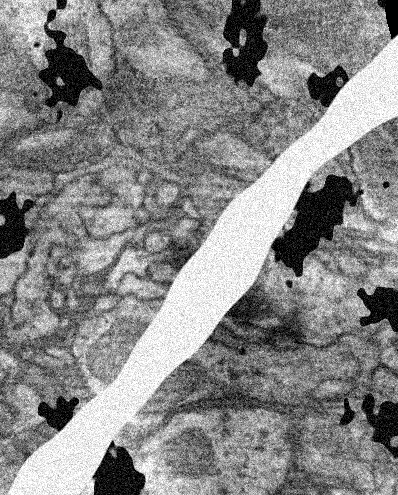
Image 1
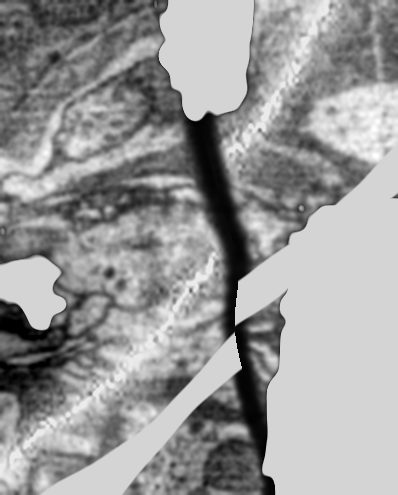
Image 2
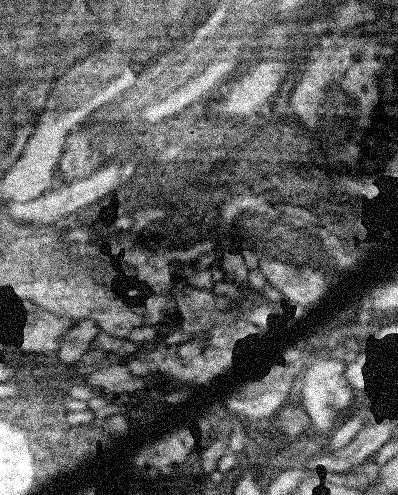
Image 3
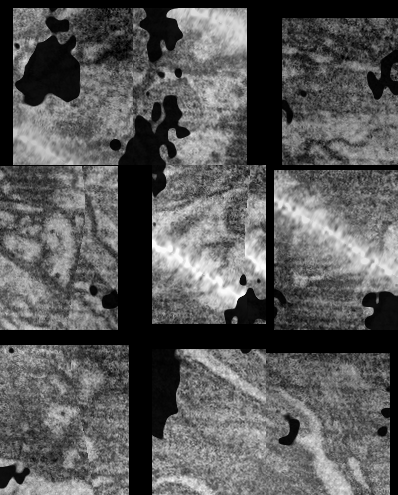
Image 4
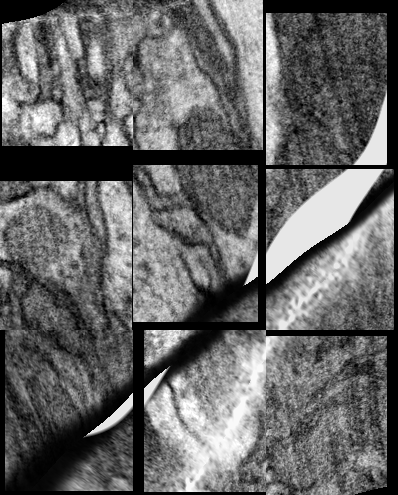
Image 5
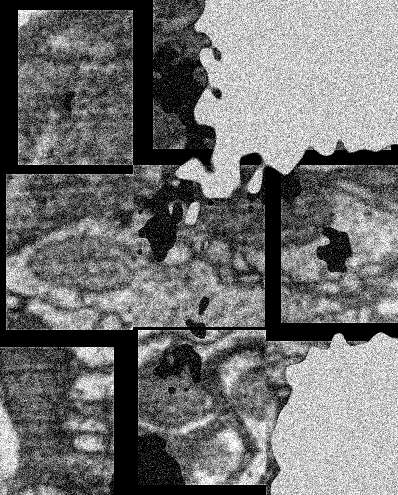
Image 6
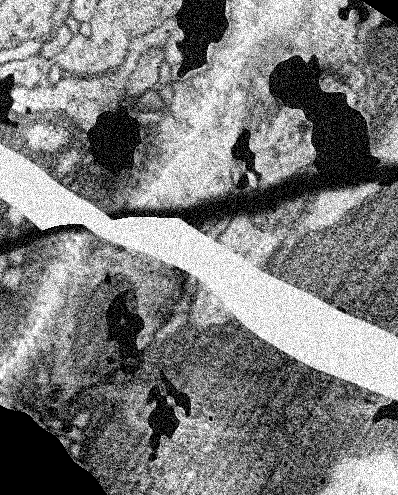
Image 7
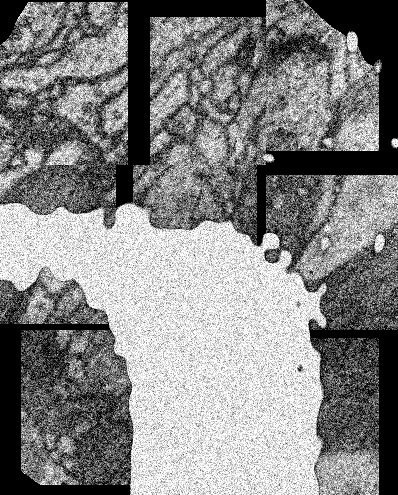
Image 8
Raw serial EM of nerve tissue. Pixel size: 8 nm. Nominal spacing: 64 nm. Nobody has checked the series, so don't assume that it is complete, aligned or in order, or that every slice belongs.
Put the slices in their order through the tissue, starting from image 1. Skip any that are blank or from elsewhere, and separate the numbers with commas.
1, 2, 3, 4, 5, 6, 7, 8

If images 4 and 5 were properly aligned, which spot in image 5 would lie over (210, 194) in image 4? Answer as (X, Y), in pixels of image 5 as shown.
(215, 96)

